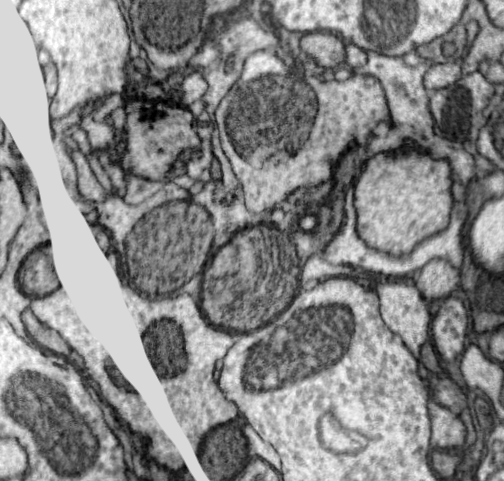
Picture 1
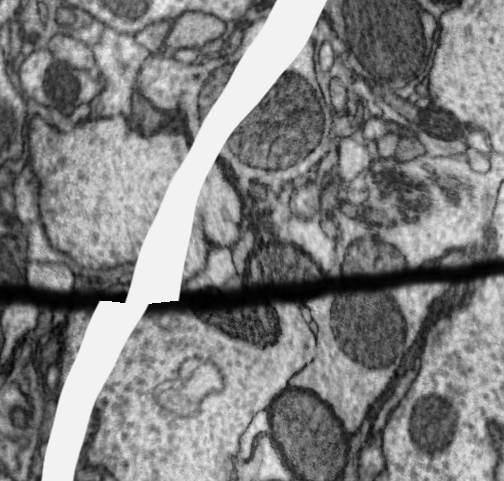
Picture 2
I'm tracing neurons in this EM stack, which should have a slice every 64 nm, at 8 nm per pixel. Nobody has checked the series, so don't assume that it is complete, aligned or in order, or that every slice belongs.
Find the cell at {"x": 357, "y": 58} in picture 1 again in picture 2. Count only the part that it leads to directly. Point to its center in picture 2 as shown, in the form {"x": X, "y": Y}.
{"x": 151, "y": 37}

